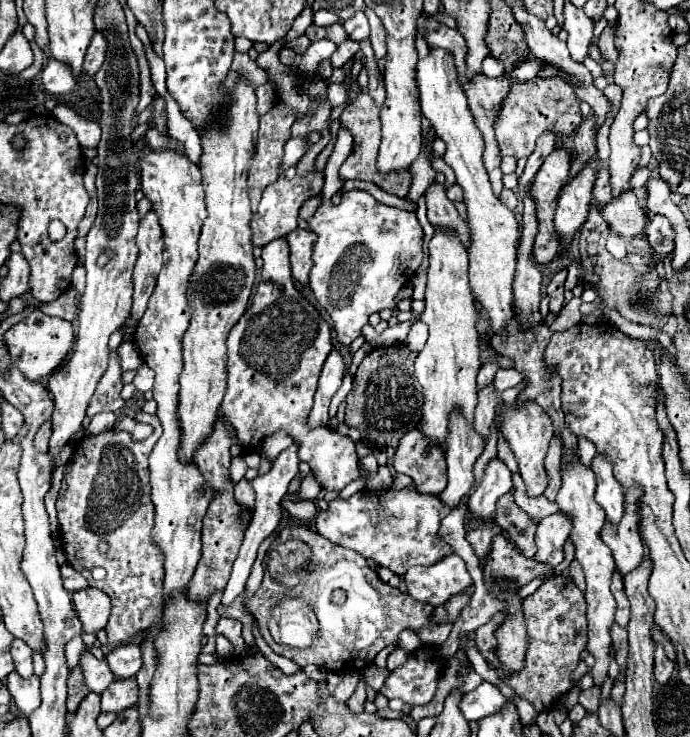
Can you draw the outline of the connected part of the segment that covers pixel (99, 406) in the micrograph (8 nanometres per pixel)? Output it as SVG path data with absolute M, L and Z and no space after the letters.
M113 352L109 356L109 368L107 372L101 376L97 390L89 402L87 408L87 416L95 416L99 412L117 412L123 408L125 400L121 398L121 366L119 366L119 356L117 352Z

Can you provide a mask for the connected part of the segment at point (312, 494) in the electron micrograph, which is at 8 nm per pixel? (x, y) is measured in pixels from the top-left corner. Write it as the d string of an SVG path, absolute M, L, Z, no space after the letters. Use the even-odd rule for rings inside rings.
M309 473L302 480L298 495L302 500L314 500L320 491L321 487L315 480L314 476Z

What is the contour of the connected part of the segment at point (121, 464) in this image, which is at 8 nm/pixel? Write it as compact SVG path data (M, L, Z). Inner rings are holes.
M137 412L135 420L147 422L153 426L153 434L143 442L133 442L129 432L119 432L119 430L109 430L97 436L81 438L77 452L73 456L73 462L69 466L69 472L65 474L65 482L59 492L59 502L57 502L63 548L67 552L69 564L87 578L89 586L103 590L111 598L111 616L105 626L111 644L119 644L131 638L133 634L147 630L153 622L159 622L161 606L163 606L161 604L163 602L163 594L161 594L163 566L161 566L161 552L151 542L155 510L149 500L149 468L147 468L147 456L161 436L161 422L155 414L145 414L145 412ZM99 540L109 542L109 550L105 554L97 550ZM93 566L103 566L107 570L105 580L93 580L89 576Z

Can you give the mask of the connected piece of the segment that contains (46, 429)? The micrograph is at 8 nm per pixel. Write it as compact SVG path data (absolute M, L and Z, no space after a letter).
M43 422L41 430L37 430L33 444L37 446L37 450L47 452L47 444L49 444L49 436L51 436L51 422Z

